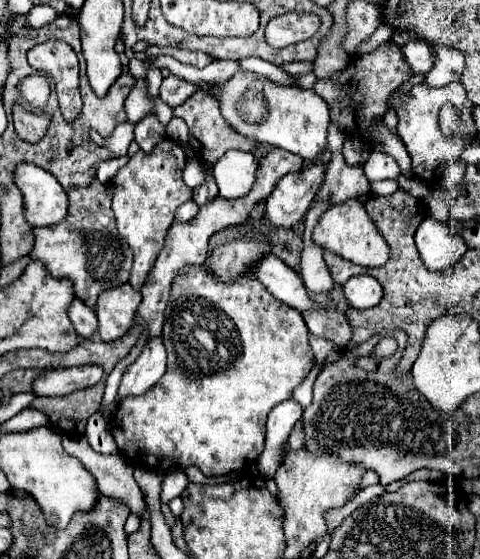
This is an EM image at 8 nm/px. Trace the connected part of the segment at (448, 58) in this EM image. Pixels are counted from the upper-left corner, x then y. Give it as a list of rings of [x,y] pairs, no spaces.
[[[434,48],[434,68],[424,76],[426,86],[446,86],[450,82],[462,80],[462,68],[464,60],[462,54],[456,52],[456,48]]]

